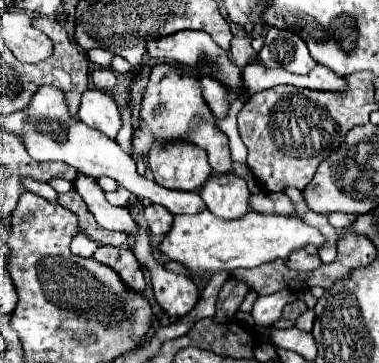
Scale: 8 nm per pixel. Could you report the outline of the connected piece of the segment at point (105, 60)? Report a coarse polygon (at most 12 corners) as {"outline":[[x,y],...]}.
{"outline":[[91,49],[91,63],[109,67],[115,53],[105,49]]}

